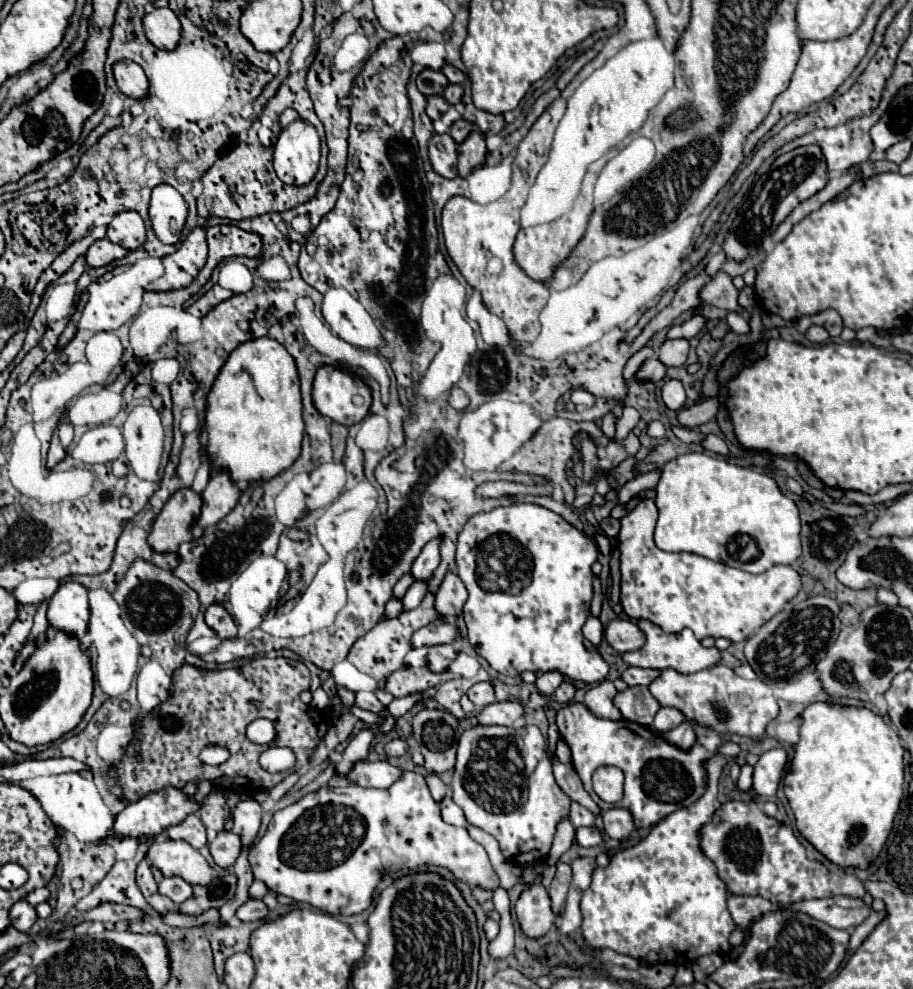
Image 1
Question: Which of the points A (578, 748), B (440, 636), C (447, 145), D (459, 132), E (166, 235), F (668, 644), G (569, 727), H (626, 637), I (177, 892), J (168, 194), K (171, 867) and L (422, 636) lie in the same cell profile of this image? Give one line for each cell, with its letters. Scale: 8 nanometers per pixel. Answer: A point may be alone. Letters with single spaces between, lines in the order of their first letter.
A G
B L
C
D
E J
F
H
I
K

